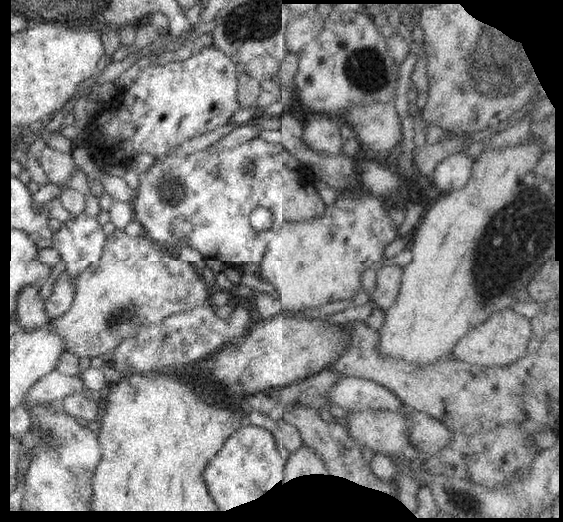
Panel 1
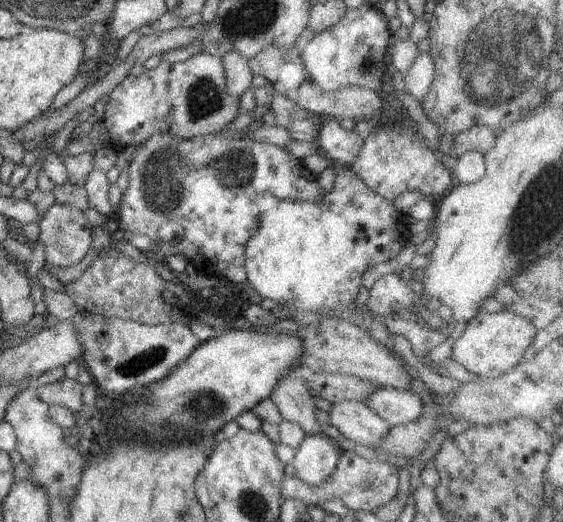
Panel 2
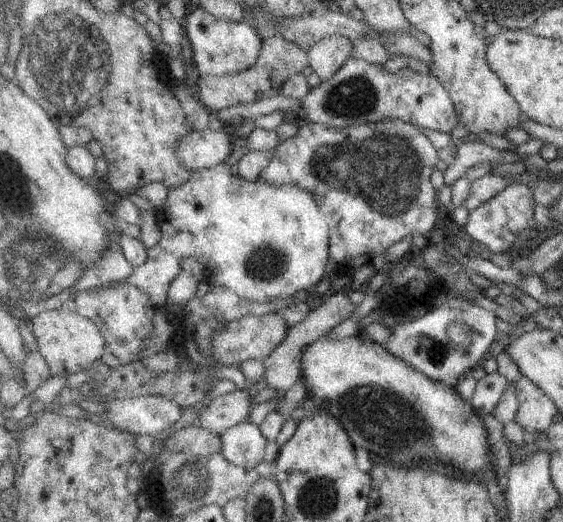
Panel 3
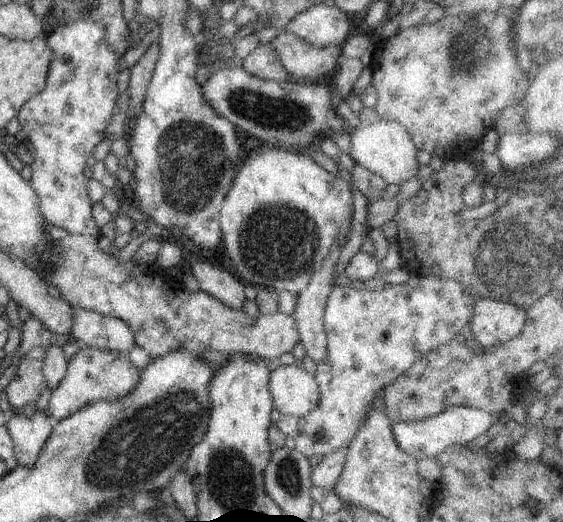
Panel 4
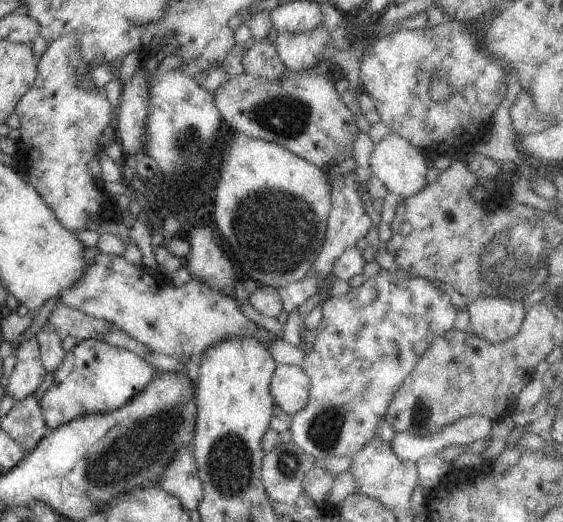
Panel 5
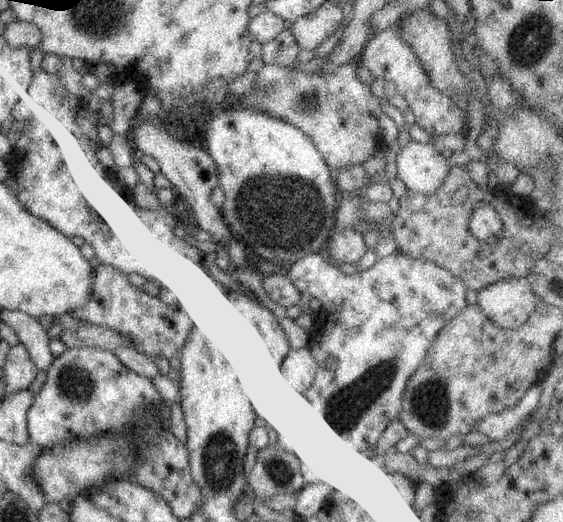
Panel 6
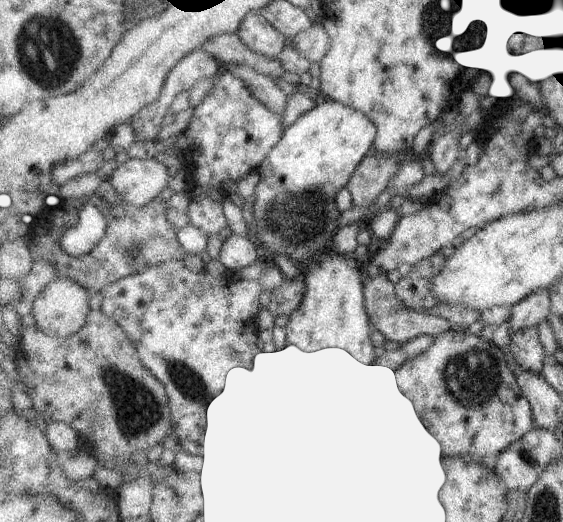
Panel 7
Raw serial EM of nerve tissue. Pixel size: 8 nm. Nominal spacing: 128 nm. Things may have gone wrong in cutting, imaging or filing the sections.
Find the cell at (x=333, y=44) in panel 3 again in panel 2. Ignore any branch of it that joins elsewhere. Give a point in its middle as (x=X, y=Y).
(x=239, y=76)

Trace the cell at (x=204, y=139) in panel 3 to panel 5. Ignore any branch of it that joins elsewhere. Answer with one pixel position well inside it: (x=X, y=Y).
(x=403, y=170)

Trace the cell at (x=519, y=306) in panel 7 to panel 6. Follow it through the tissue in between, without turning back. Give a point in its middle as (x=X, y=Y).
(x=29, y=332)

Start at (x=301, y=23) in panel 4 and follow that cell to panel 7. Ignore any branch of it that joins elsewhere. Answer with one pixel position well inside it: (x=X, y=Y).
(x=280, y=14)

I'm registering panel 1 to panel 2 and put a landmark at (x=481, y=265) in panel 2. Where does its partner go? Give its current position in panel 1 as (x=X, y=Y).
(x=476, y=261)

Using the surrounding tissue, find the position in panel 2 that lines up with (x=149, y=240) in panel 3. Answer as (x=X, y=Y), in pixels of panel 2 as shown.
(x=413, y=240)

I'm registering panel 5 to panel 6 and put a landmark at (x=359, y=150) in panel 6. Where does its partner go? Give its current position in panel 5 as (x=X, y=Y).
(x=346, y=162)

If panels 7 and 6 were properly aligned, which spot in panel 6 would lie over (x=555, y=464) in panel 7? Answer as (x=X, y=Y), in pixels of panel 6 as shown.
(x=2, y=468)

